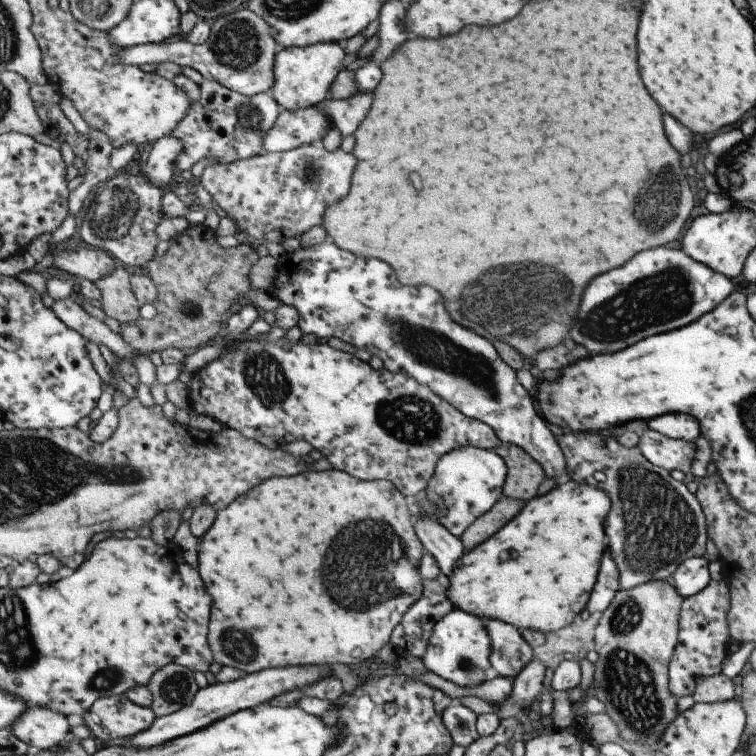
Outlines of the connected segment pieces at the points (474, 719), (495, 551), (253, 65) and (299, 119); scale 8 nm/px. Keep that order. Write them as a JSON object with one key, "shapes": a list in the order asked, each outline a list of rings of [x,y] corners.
{"shapes":[[[[459,699],[451,700],[442,717],[458,745],[469,748],[480,737],[478,714]]],[[[576,480],[558,484],[549,494],[531,499],[527,506],[499,533],[483,545],[466,551],[450,576],[449,600],[455,608],[477,615],[484,620],[511,623],[519,630],[535,629],[545,634],[565,629],[573,624],[579,612],[585,610],[591,586],[599,570],[603,552],[603,516],[609,500],[599,488],[581,486]]],[[[242,7],[236,12],[216,19],[209,40],[203,44],[193,44],[189,38],[169,44],[149,43],[124,48],[118,57],[122,63],[135,66],[165,61],[180,64],[182,67],[189,66],[207,80],[220,82],[242,95],[255,97],[261,93],[271,92],[275,85],[276,56],[280,50],[278,42],[272,37],[268,22],[248,8]]],[[[319,107],[303,110],[283,111],[277,119],[275,126],[268,132],[264,140],[264,148],[269,153],[277,151],[290,151],[323,140],[323,136],[333,127],[332,120],[325,111]]]]}

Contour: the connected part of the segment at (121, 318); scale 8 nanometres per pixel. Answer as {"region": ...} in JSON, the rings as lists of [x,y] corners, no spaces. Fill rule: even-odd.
{"region":[[[118,266],[112,275],[96,282],[102,292],[103,310],[109,317],[117,320],[119,325],[134,323],[140,319],[141,302],[134,293],[131,277],[125,268]]]}

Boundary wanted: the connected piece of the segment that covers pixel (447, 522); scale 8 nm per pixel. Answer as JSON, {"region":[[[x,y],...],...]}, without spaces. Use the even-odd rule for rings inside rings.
{"region":[[[462,446],[444,454],[436,466],[428,488],[427,496],[436,503],[440,521],[451,534],[460,537],[480,516],[488,513],[504,496],[507,486],[508,463],[494,450],[476,446]]]}

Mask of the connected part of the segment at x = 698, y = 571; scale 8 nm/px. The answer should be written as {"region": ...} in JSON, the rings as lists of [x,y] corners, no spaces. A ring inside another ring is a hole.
{"region":[[[691,557],[677,565],[671,576],[671,583],[683,598],[707,586],[710,581],[708,563],[703,557]]]}

